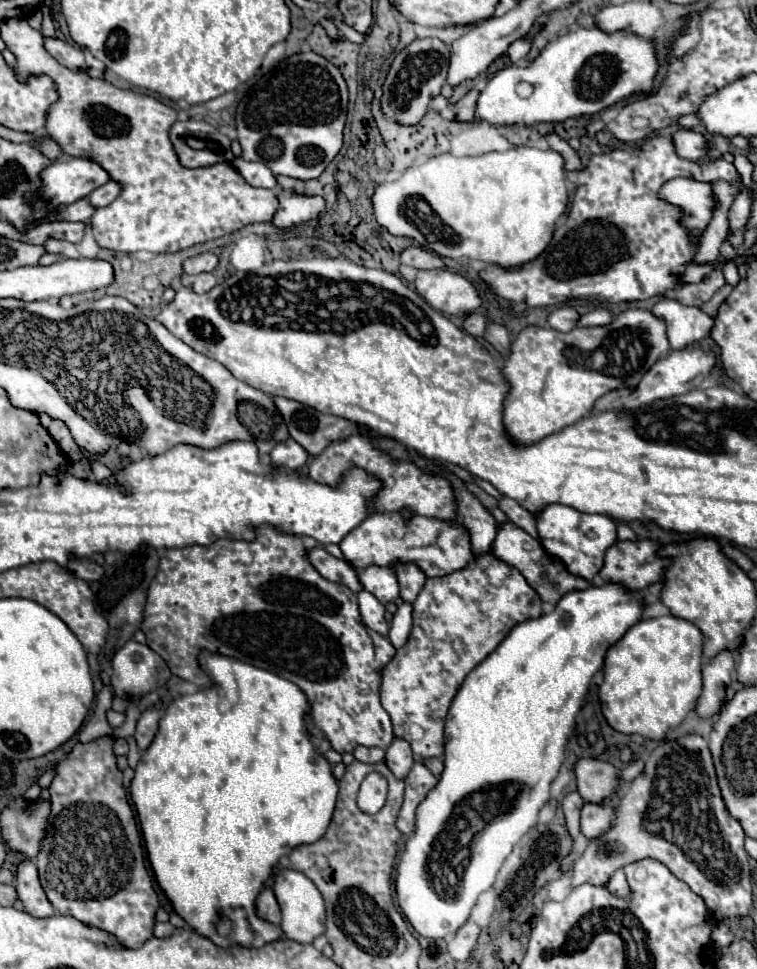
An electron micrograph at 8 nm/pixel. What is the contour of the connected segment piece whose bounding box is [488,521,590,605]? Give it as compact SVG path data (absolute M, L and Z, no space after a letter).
M510 521L496 525L496 539L492 541L492 547L490 547L488 553L494 555L496 559L500 559L500 561L504 561L504 563L508 563L508 565L512 565L512 567L516 567L516 569L524 575L524 579L538 591L540 599L542 599L542 601L548 601L548 603L552 603L552 605L554 605L564 593L568 593L568 591L572 591L572 589L586 589L586 587L590 585L588 581L570 575L558 559L552 559L552 557L548 557L548 555L544 553L544 549L540 547L540 543L538 543L534 537L530 537L526 531L522 531L520 527L516 527L516 525L510 523Z

